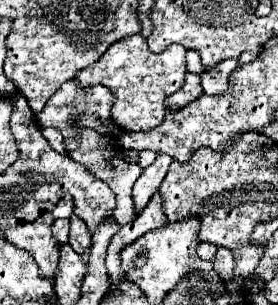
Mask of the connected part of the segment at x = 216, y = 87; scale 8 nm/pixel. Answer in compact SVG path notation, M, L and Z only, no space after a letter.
M238 58L227 59L217 69L211 69L211 71L203 73L201 83L203 83L203 91L207 95L223 95L227 91L227 87L229 87L227 79L229 79L229 73L235 67L235 61L238 61Z

